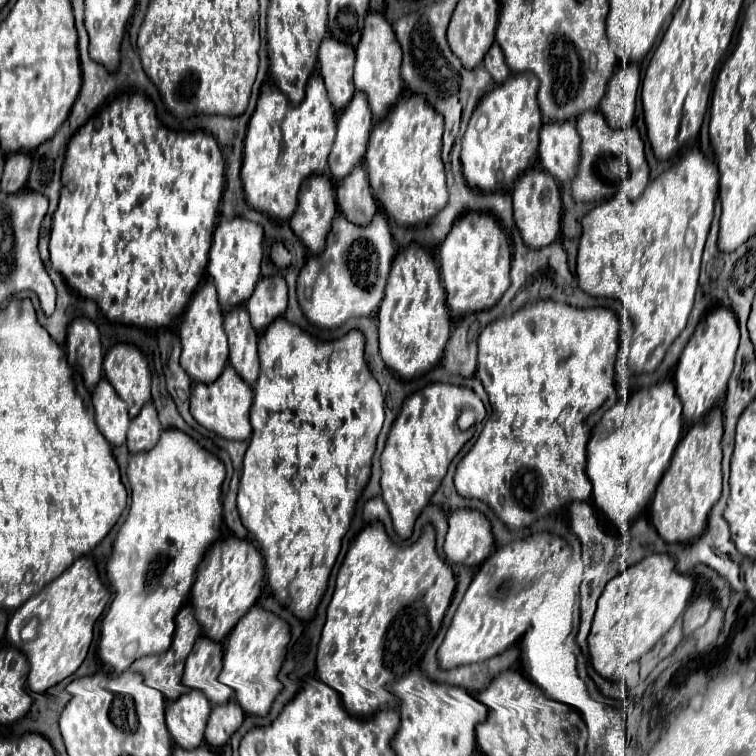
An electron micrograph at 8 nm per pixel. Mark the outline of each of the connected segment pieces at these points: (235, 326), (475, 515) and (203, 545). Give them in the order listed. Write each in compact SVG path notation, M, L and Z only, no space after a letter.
M237 306L231 312L227 312L223 328L229 338L229 364L247 384L253 386L259 378L259 334L251 328L247 310L243 306Z
M457 510L449 516L445 556L451 564L479 568L493 552L493 534L487 518L475 510Z
M167 428L153 450L133 454L129 458L127 480L131 486L129 514L113 542L113 552L105 566L107 580L115 588L115 598L101 622L101 638L97 646L101 664L109 666L115 674L129 670L135 660L149 654L159 654L171 646L175 634L175 616L189 602L195 572L205 552L221 538L221 486L225 480L225 466L185 432Z

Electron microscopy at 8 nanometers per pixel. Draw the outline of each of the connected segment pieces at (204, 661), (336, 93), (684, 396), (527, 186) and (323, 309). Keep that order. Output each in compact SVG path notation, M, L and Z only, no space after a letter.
M201 636L185 662L183 684L201 690L207 696L207 700L215 706L227 704L233 700L233 688L217 682L221 668L223 668L223 646Z
M325 38L319 50L319 72L335 110L343 110L355 94L353 54L355 52L349 50L347 46L337 46L333 38Z
M717 308L711 314L707 314L707 318L697 326L675 370L675 388L677 396L683 402L683 418L687 422L699 422L725 394L727 380L735 366L737 346L739 346L739 324L731 310Z
M531 168L525 172L513 188L513 212L515 212L515 224L521 230L521 236L525 244L533 250L545 248L551 242L555 242L561 234L561 196L559 196L559 184L545 174L541 168Z
M339 214L333 220L333 228L327 236L327 246L319 256L309 256L307 264L303 266L299 280L297 280L297 296L299 304L305 312L305 316L321 326L321 328L339 328L345 324L349 318L361 318L361 316L371 316L379 310L379 304L385 294L385 284L387 284L387 274L391 268L395 256L395 246L393 238L387 226L387 218L383 214L375 214L373 222L365 228L351 224L343 214Z

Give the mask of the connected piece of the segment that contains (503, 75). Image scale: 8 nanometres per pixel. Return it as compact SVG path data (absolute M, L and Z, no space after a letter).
M493 42L493 46L489 48L489 54L483 60L483 68L491 74L495 84L503 84L507 80L507 76L511 74L509 66L505 62L505 56L501 54L501 48L497 46L497 42Z

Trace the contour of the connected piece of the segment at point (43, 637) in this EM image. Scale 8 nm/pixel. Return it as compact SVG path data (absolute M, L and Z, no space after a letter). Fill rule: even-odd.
M77 558L61 576L57 576L49 586L29 598L23 606L19 606L9 624L5 640L19 652L27 656L29 662L29 676L27 676L27 690L35 694L47 692L51 686L59 684L67 676L71 676L87 656L87 650L93 640L93 626L97 618L103 614L109 602L109 590L101 584L97 576L97 568L89 558ZM39 618L39 634L31 642L23 642L19 632L23 626Z

